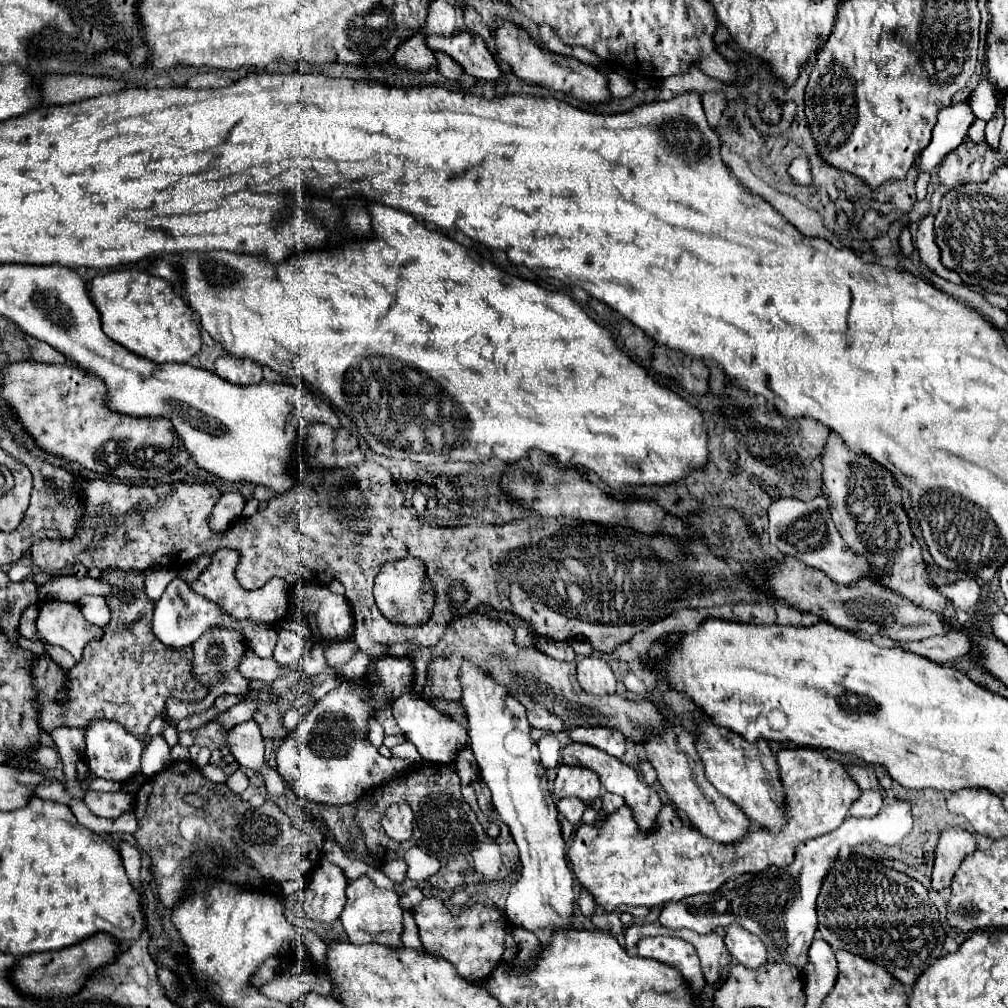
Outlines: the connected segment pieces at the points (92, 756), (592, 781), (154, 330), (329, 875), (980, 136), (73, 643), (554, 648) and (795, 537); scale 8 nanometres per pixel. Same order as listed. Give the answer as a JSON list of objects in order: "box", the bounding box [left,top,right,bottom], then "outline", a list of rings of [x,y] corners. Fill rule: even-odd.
[{"box":[85,720,145,782],"outline":[[[93,720],[85,728],[85,764],[99,778],[127,782],[131,776],[139,774],[143,748],[145,744],[131,736],[121,724],[115,724],[115,720]]]},{"box":[555,766,601,804],"outline":[[[559,766],[559,774],[555,780],[555,796],[557,798],[567,798],[567,796],[577,796],[585,804],[591,804],[601,792],[601,782],[595,772],[589,768],[579,768],[579,766]]]},{"box":[89,268,201,364],"outline":[[[135,268],[113,270],[91,280],[89,296],[99,310],[103,332],[137,356],[159,364],[189,362],[201,348],[201,332],[191,320],[191,308],[175,294],[173,284],[163,278]]]},{"box":[301,860,347,922],"outline":[[[323,860],[311,874],[309,886],[303,890],[301,914],[315,922],[335,922],[345,906],[347,878],[343,870]]]},{"box":[969,120,985,142],"outline":[[[975,120],[975,122],[971,124],[971,128],[969,128],[969,138],[971,138],[973,142],[985,140],[985,122],[983,122],[983,120]]]},{"box":[37,600,103,662],"outline":[[[47,600],[43,606],[39,606],[37,634],[43,638],[43,642],[61,646],[63,650],[71,652],[79,662],[85,644],[99,640],[103,636],[103,630],[95,624],[89,624],[79,612],[77,604]]]},{"box":[537,638,577,660],"outline":[[[537,638],[537,650],[549,654],[549,656],[555,656],[557,660],[577,660],[577,654],[575,650],[571,648],[569,642],[555,642],[555,640],[545,640],[545,638]]]},{"box":[769,494,871,584],"outline":[[[823,494],[815,496],[809,502],[801,502],[797,498],[781,498],[773,502],[769,506],[769,536],[771,544],[777,546],[777,550],[801,560],[809,568],[825,572],[825,576],[829,576],[833,582],[851,584],[871,574],[871,568],[867,568],[867,560],[863,560],[863,556],[855,556],[847,548],[839,532],[835,532],[835,524],[831,520]]]}]

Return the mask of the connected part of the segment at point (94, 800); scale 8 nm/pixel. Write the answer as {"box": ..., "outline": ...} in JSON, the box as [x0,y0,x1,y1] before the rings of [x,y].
{"box":[83,790,135,818],"outline":[[[87,790],[83,801],[88,808],[101,818],[117,818],[123,812],[132,811],[135,798],[133,795],[123,791],[119,792],[97,792]]]}

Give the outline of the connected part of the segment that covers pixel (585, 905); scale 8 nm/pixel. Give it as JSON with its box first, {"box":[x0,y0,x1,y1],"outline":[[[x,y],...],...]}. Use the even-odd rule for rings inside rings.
{"box":[577,890,595,918],"outline":[[[581,890],[581,898],[577,900],[577,906],[585,918],[591,918],[595,912],[595,900],[591,900],[591,896],[585,890]]]}

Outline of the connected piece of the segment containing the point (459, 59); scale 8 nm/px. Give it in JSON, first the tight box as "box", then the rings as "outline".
{"box":[427,32,501,80],"outline":[[[459,32],[451,36],[427,36],[427,46],[433,52],[451,56],[467,74],[479,80],[497,80],[501,76],[499,64],[489,54],[483,38],[471,32]]]}

